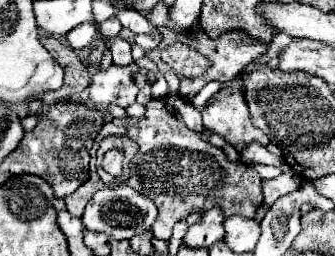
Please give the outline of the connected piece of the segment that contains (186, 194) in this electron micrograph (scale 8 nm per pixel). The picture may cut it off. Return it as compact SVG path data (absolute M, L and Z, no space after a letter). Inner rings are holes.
M153 99L147 103L147 117L143 119L123 117L105 123L93 143L91 161L95 161L95 151L105 137L129 137L139 145L139 151L131 161L127 185L155 201L159 215L151 231L157 239L169 239L173 225L179 219L185 219L191 211L205 213L211 207L219 207L225 217L241 215L253 219L257 207L263 203L261 177L257 171L253 167L227 161L225 153L205 143L199 133L191 131L165 99Z

